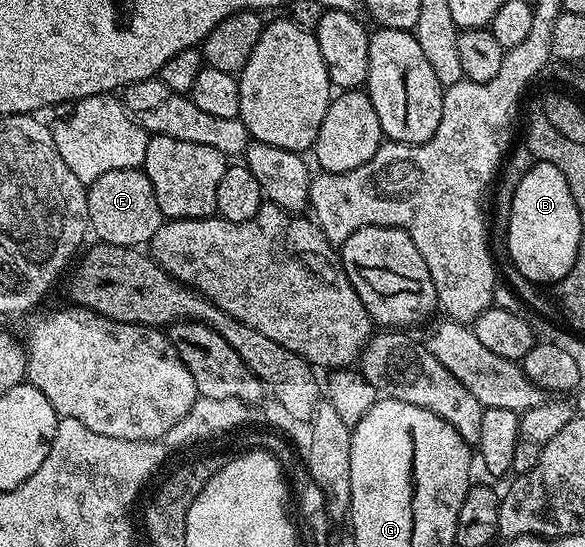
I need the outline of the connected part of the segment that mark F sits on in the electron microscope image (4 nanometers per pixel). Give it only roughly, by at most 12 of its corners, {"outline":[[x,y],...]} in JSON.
{"outline":[[142,168],[86,187],[89,233],[145,247],[164,221]]}

